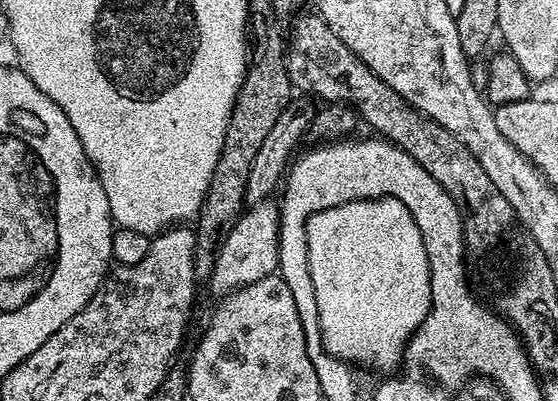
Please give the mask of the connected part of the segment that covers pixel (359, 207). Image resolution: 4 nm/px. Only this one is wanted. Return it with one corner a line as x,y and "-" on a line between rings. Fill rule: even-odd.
391,196
348,202
340,207
314,212
306,223
305,234
322,345
334,357
351,366
363,364
366,368
386,372
382,374
393,373
405,357
406,343
432,307
428,254
424,250
420,226
416,226
412,214
408,214
408,206

